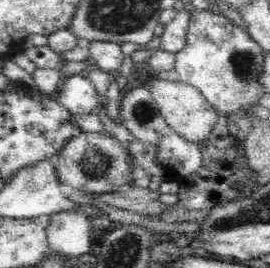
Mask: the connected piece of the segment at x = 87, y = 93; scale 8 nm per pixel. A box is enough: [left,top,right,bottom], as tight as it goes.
[55,75,103,115]

